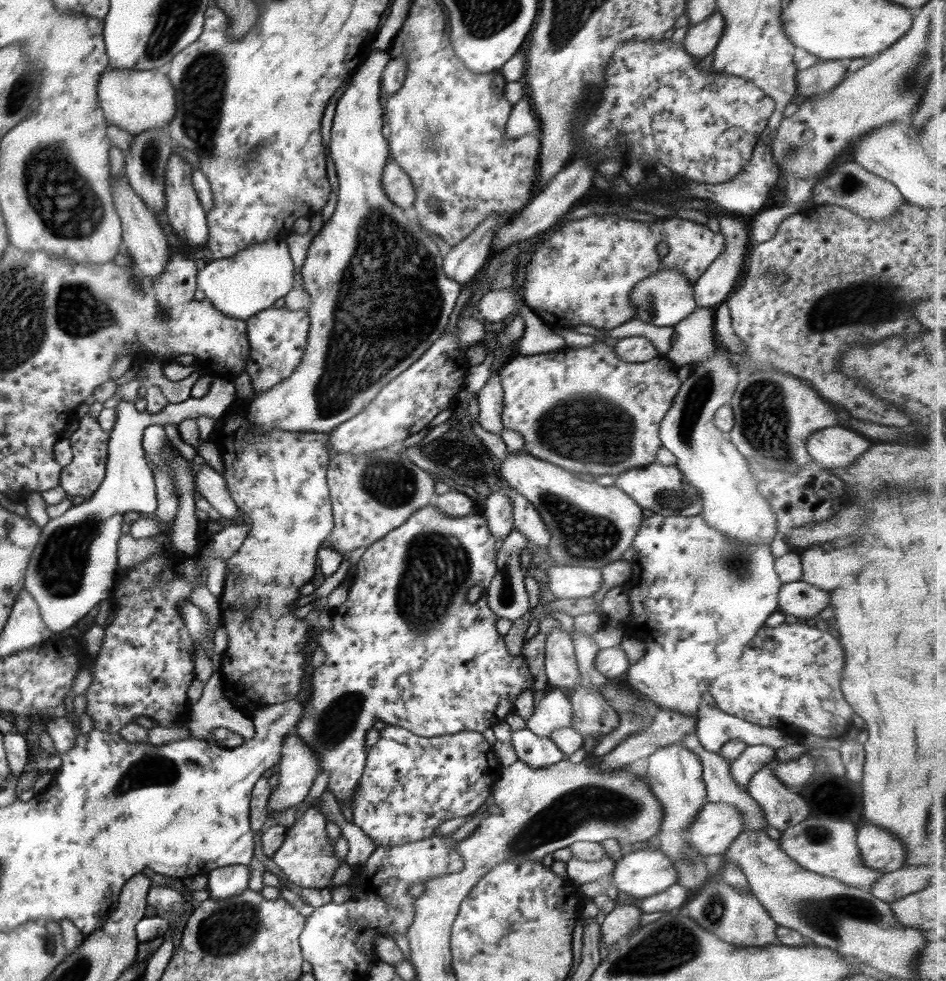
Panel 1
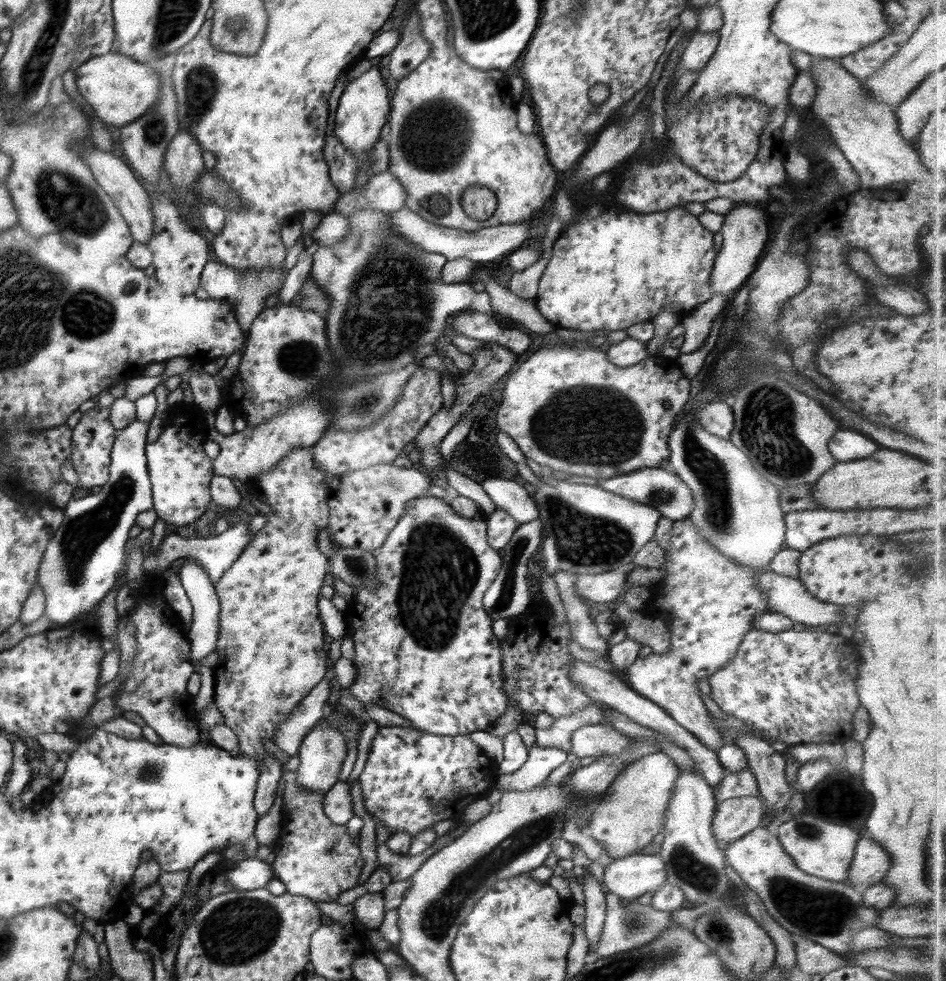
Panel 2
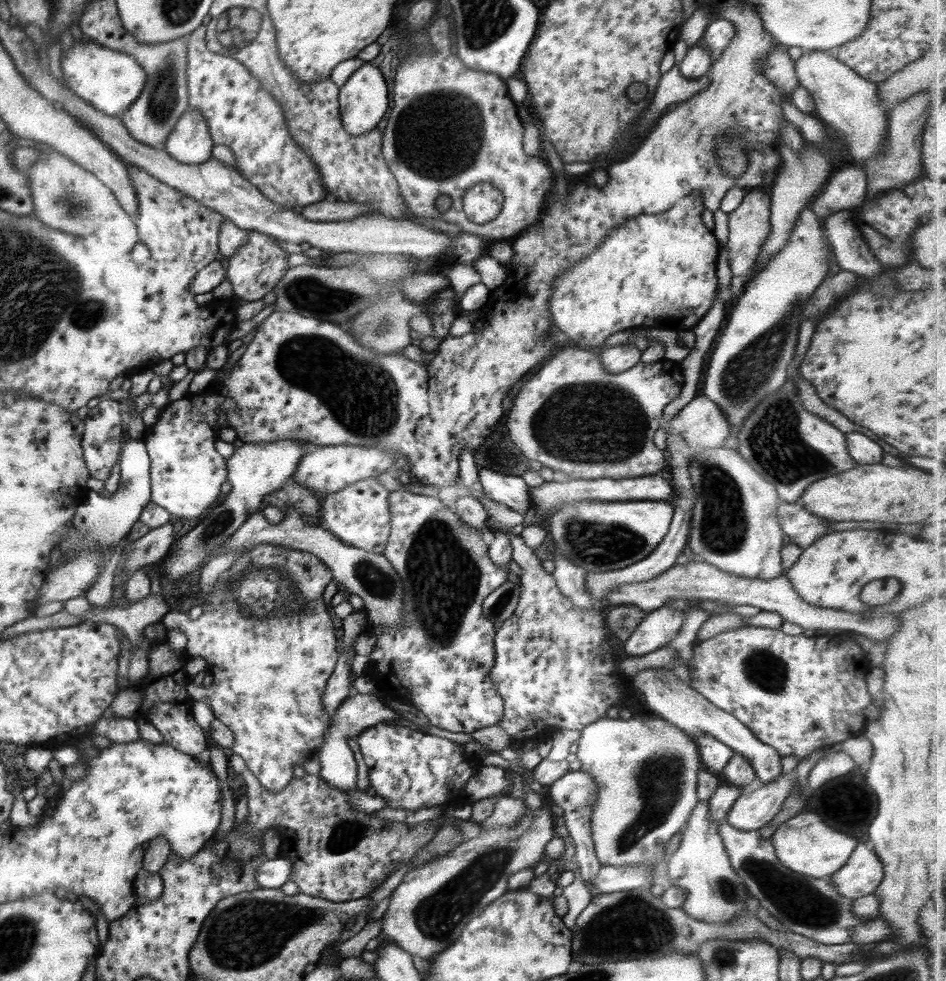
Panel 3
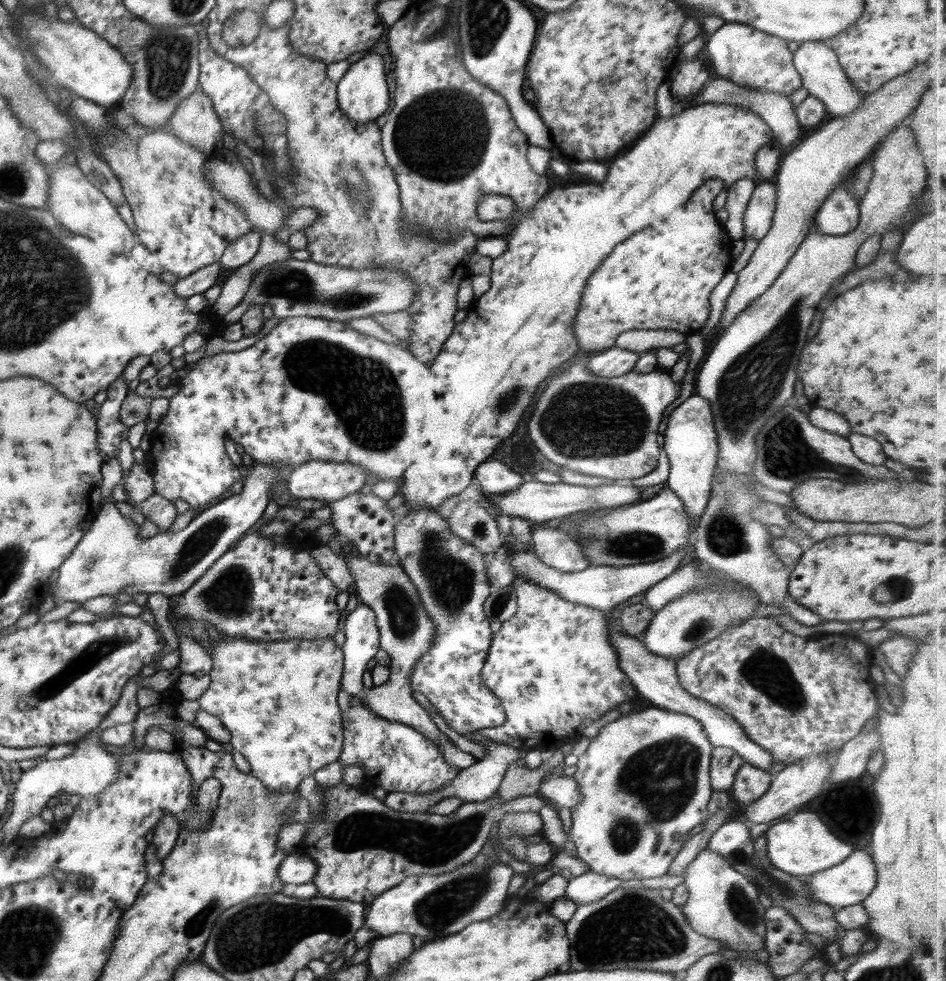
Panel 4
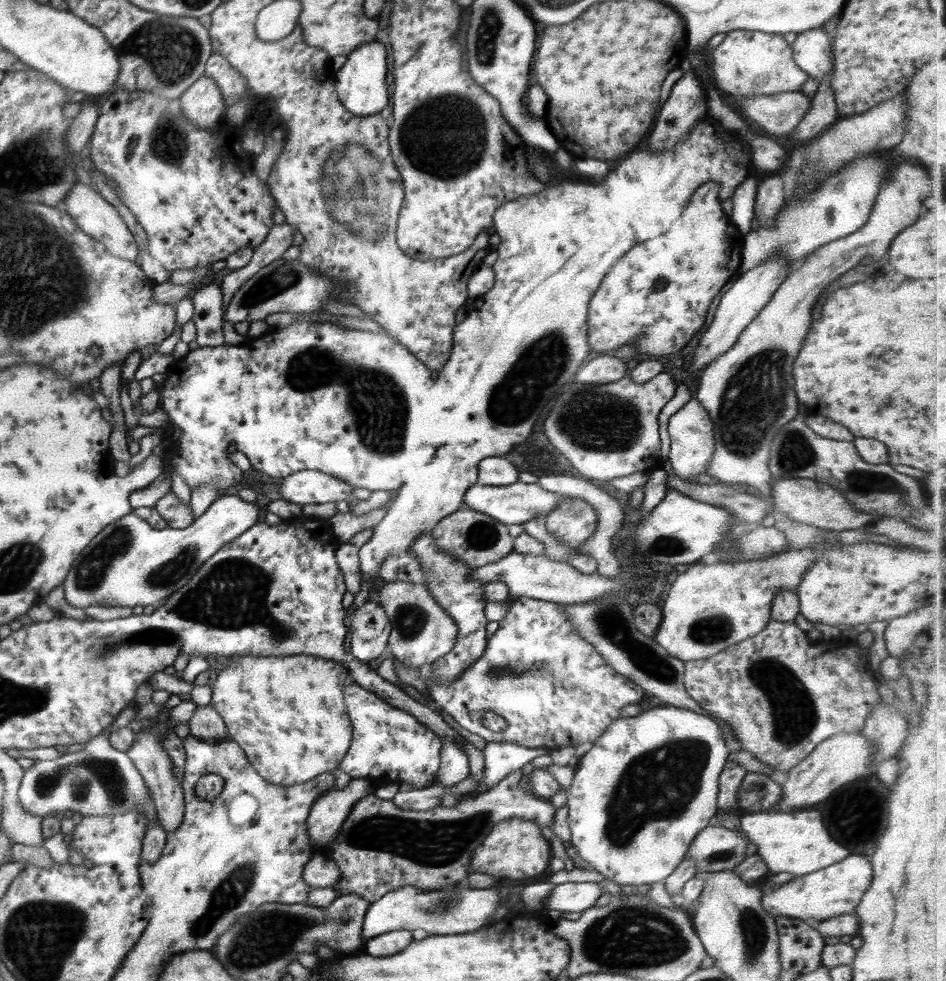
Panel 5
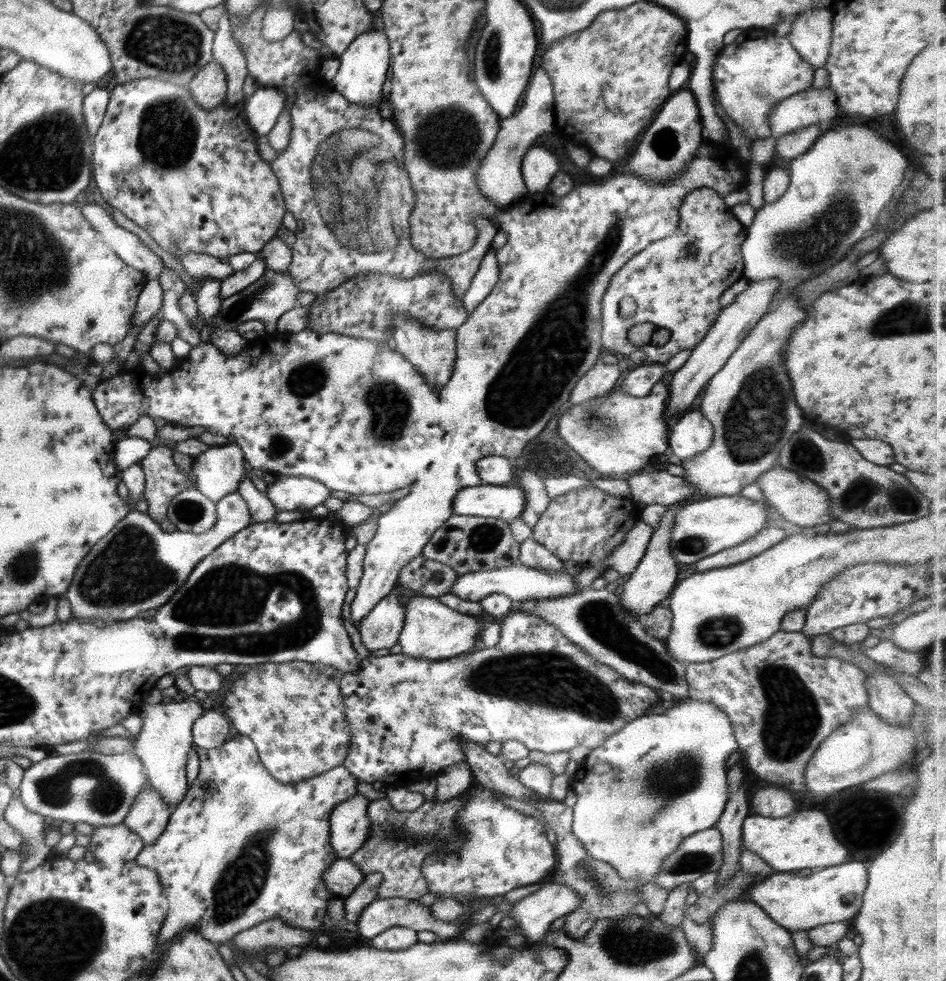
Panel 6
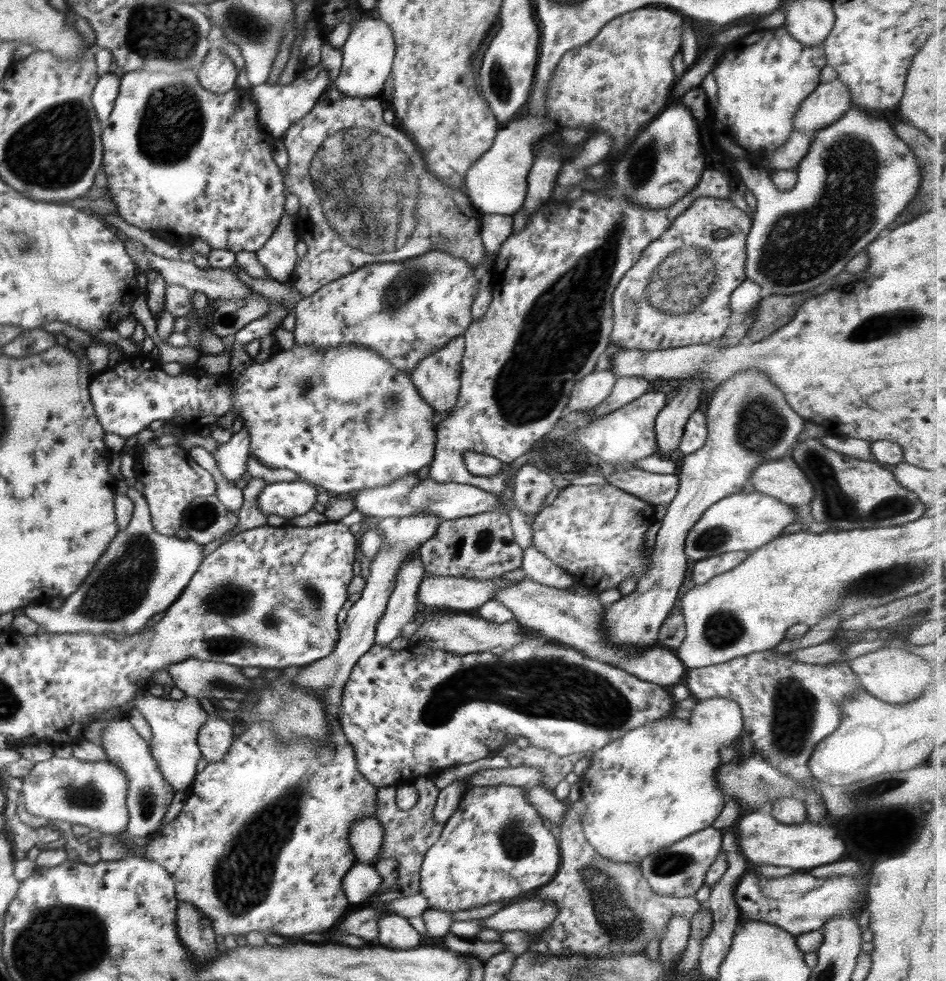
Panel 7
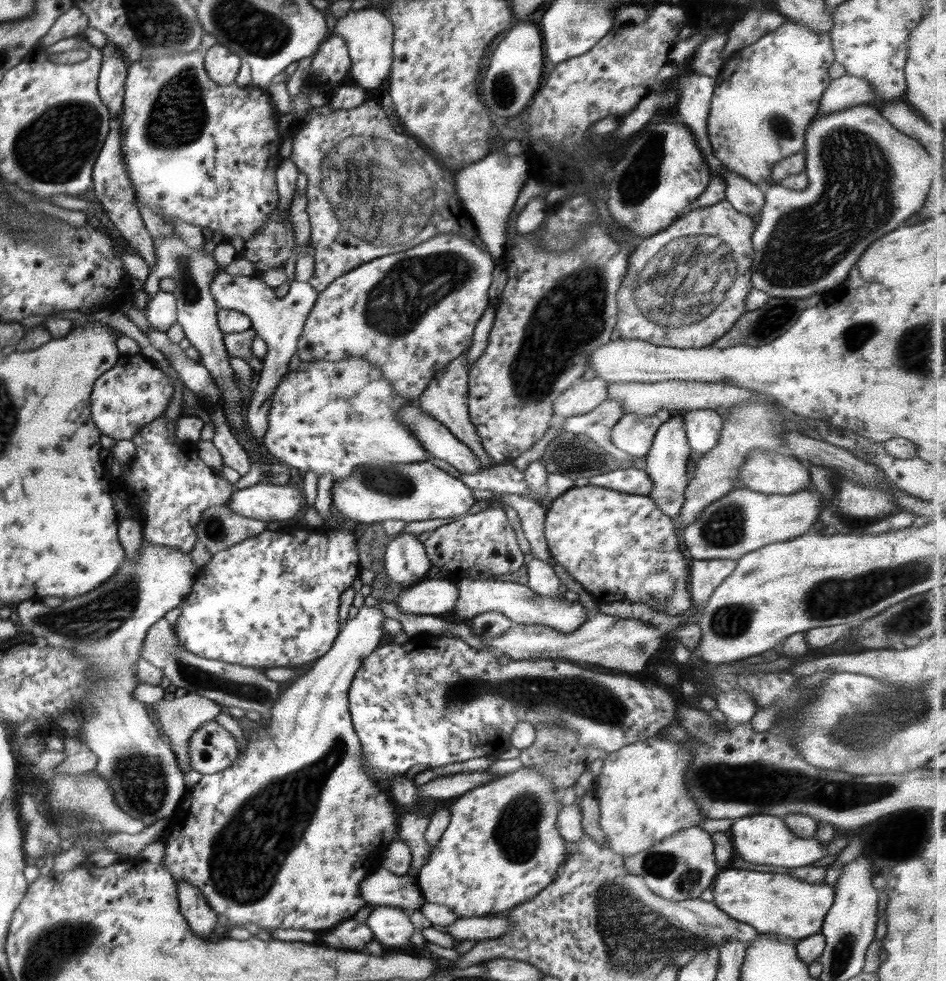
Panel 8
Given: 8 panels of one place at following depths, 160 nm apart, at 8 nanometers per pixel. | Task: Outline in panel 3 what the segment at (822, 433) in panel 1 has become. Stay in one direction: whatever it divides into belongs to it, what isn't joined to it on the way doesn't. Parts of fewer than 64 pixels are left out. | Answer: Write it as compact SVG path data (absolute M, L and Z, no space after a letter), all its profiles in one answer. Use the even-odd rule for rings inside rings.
M863 430L845 433L846 450L858 465L882 462L883 448L875 437Z

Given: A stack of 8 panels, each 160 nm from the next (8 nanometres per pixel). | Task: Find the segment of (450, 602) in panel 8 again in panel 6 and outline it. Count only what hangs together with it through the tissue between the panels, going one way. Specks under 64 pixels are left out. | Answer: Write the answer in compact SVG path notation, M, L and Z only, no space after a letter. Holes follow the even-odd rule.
M520 562L512 566L503 566L496 568L496 570L480 570L474 573L466 573L458 575L454 584L450 587L450 593L456 594L464 600L471 600L476 602L488 594L497 592L498 594L505 594L512 601L527 601L536 599L551 599L556 597L563 597L577 593L580 589L579 584L574 582L573 576L567 571L541 570L541 568L530 568L522 565Z

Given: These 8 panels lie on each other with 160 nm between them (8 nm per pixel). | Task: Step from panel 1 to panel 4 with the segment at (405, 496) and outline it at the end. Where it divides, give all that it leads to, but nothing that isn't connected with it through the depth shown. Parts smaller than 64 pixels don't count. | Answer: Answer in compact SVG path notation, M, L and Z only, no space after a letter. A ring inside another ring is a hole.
M360 491L349 494L340 500L328 503L332 510L332 525L340 535L353 542L357 554L374 564L399 565L399 556L395 553L394 529L397 520L387 501L376 497L374 493L363 494Z

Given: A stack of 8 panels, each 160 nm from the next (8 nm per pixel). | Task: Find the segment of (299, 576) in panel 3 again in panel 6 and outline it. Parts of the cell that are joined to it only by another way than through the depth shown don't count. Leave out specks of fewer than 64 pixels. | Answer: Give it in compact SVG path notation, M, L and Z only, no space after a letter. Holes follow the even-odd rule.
M303 661L262 663L248 672L224 694L224 714L237 735L247 736L255 745L262 764L282 784L295 783L332 770L345 761L352 729L346 721L345 706L338 682L339 675L328 666Z

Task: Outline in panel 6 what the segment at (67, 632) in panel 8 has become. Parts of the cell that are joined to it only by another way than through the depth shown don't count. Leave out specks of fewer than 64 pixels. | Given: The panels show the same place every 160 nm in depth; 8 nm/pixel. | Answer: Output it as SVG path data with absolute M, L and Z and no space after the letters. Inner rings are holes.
M237 492L227 494L215 505L217 523L202 534L166 532L148 513L132 509L81 560L64 594L72 606L71 618L98 618L112 623L136 618L140 611L155 611L167 604L198 562L253 522L246 501ZM146 781L145 785L131 804L123 823L128 830L138 834L145 845L149 845L156 842L163 833L170 820L172 808L162 802L160 794L150 786L150 781Z

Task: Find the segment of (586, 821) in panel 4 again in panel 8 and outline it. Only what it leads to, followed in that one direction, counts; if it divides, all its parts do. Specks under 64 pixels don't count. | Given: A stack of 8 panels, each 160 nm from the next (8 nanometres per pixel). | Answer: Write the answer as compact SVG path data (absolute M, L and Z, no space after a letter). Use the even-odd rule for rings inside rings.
M728 690L714 696L716 709L724 714L726 728L735 728L750 723L757 713L757 704L742 690ZM652 737L627 744L603 760L602 772L595 780L593 792L600 806L600 826L610 841L608 847L616 854L622 858L638 854L655 842L671 837L679 830L696 826L706 819L685 785L686 769L692 757L684 743Z

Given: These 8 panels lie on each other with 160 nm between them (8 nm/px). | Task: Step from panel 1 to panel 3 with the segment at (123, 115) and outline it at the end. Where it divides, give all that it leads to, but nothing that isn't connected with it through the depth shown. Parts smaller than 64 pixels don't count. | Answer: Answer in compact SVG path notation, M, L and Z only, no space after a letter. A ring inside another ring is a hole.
M75 40L61 58L60 66L67 88L91 107L111 117L120 117L130 103L138 98L146 84L145 70L134 60L134 57L109 49L92 40L85 43Z

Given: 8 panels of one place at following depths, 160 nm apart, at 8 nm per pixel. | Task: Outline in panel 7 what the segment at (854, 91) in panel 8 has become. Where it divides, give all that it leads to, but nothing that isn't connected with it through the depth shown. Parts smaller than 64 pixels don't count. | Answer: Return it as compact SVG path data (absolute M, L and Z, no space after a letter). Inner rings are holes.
M838 78L820 83L796 111L793 128L820 130L836 122L852 106L850 89Z

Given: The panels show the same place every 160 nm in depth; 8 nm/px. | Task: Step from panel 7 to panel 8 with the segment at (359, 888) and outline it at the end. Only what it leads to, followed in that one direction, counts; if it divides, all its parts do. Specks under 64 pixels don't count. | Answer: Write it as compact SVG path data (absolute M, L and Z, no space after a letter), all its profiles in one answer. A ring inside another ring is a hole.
M382 866L373 870L361 882L361 895L367 904L374 907L396 907L409 915L421 910L425 903L416 877L411 877L408 873L396 876Z

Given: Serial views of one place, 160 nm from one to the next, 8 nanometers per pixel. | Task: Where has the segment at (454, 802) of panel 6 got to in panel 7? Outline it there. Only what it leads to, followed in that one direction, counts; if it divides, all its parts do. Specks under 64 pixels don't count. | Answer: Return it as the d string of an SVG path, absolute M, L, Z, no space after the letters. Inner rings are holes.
M420 775L416 782L418 787L418 802L416 805L408 810L400 810L395 803L396 790L399 784L394 783L391 786L382 787L376 792L376 803L377 803L377 816L376 818L380 821L383 828L383 841L381 844L381 853L377 862L380 859L391 858L397 862L397 873L398 880L395 882L395 888L388 891L384 891L377 898L382 902L390 902L396 900L396 898L412 896L419 893L420 884L420 867L426 854L426 851L438 840L440 833L443 829L443 823L434 820L433 808L436 805L436 798L438 797L439 789L434 784L434 777L427 775Z

